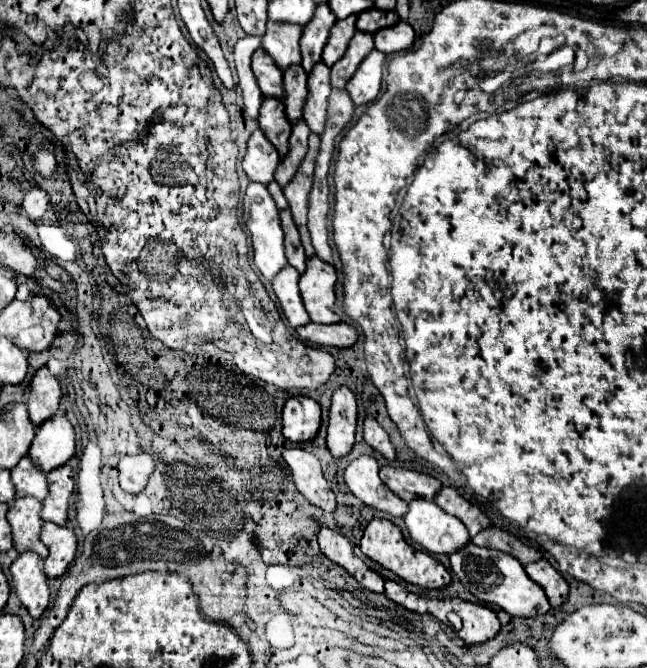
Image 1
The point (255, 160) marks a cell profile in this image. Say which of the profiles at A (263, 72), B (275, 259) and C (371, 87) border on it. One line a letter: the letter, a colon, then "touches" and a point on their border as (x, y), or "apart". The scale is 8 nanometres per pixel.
A: apart
B: touches (259, 182)
C: apart

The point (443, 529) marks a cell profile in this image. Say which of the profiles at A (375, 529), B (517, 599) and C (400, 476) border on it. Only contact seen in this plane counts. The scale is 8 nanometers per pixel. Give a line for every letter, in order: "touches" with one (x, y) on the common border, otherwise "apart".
A: touches (428, 552)
B: touches (459, 547)
C: touches (421, 498)

